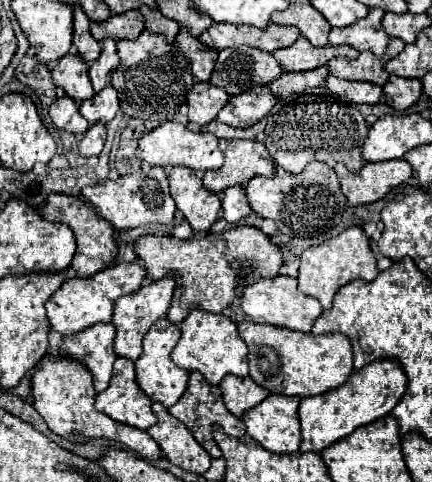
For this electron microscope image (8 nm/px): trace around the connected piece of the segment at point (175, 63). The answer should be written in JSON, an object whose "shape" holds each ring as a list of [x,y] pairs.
{"shape":[[[143,30],[133,42],[119,40],[117,54],[121,62],[113,72],[111,86],[119,94],[121,110],[133,118],[159,124],[173,120],[177,110],[185,104],[189,90],[193,88],[193,76],[189,76],[189,70],[185,70],[185,60],[177,56],[177,48],[173,48],[173,44],[165,44],[161,36],[153,36],[151,32]]]}

